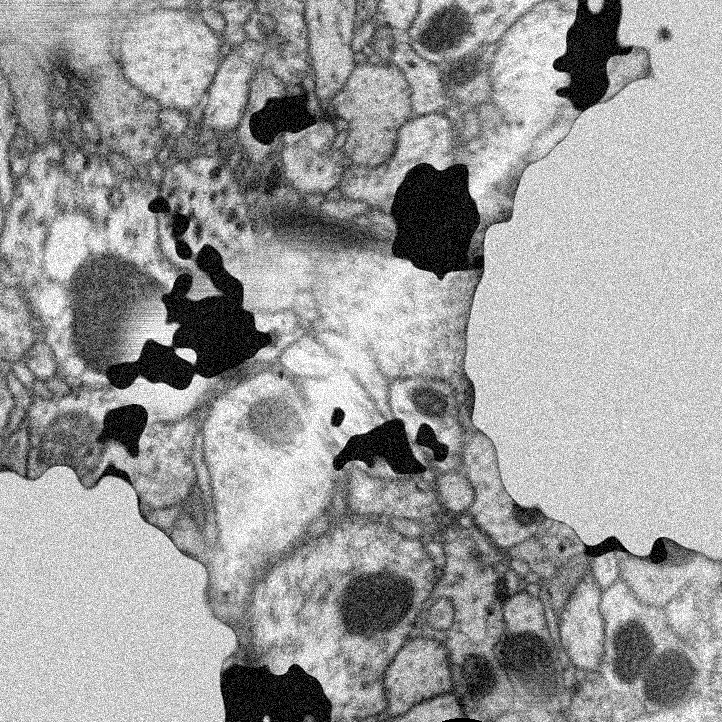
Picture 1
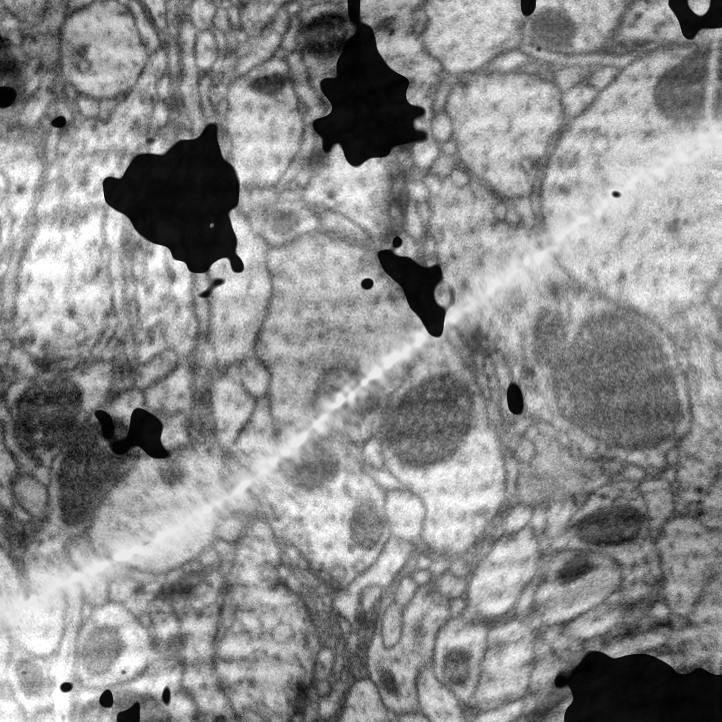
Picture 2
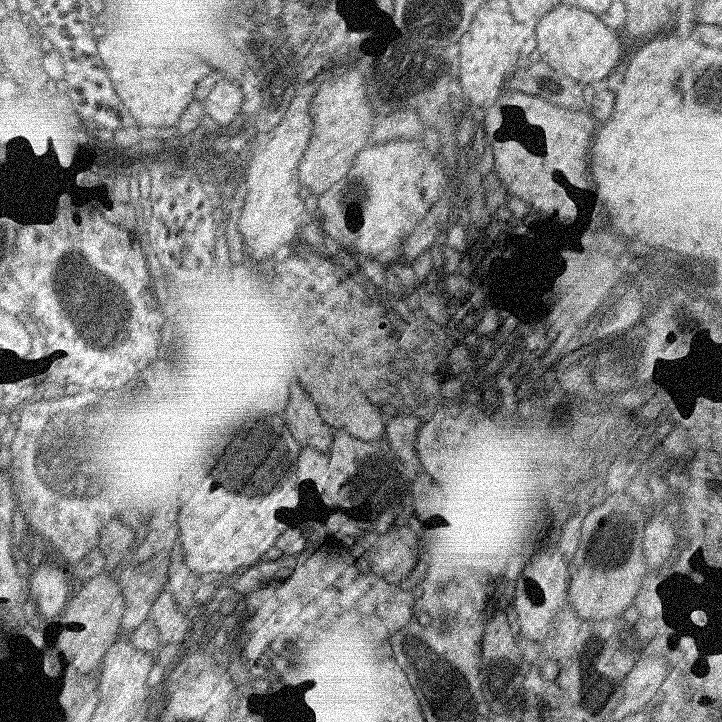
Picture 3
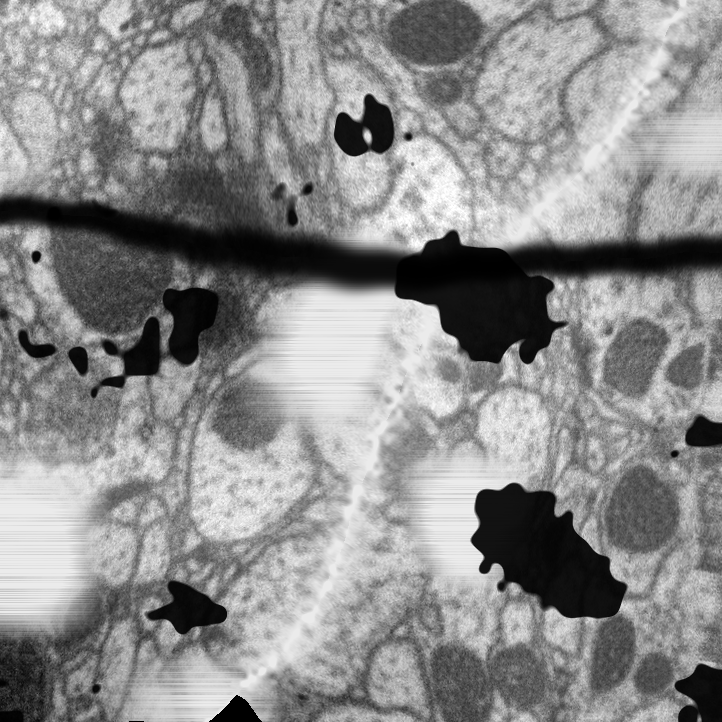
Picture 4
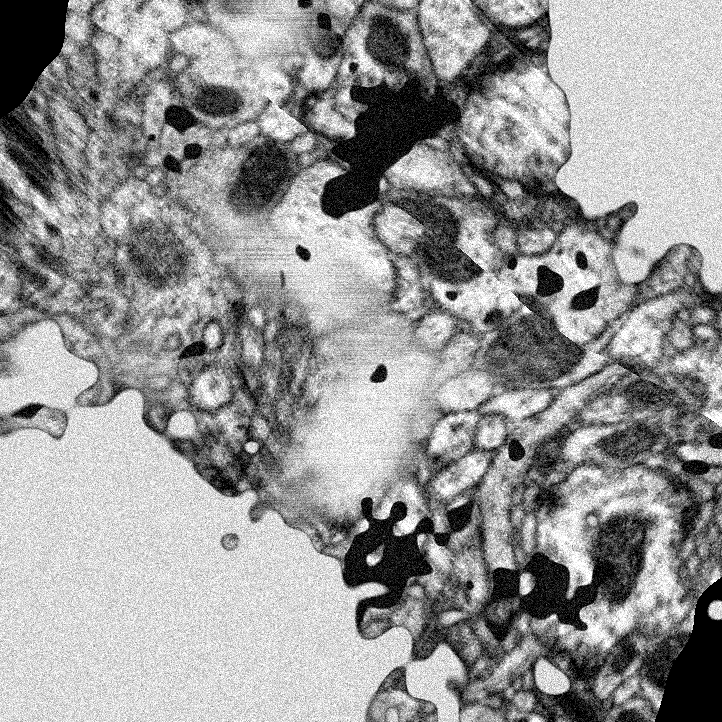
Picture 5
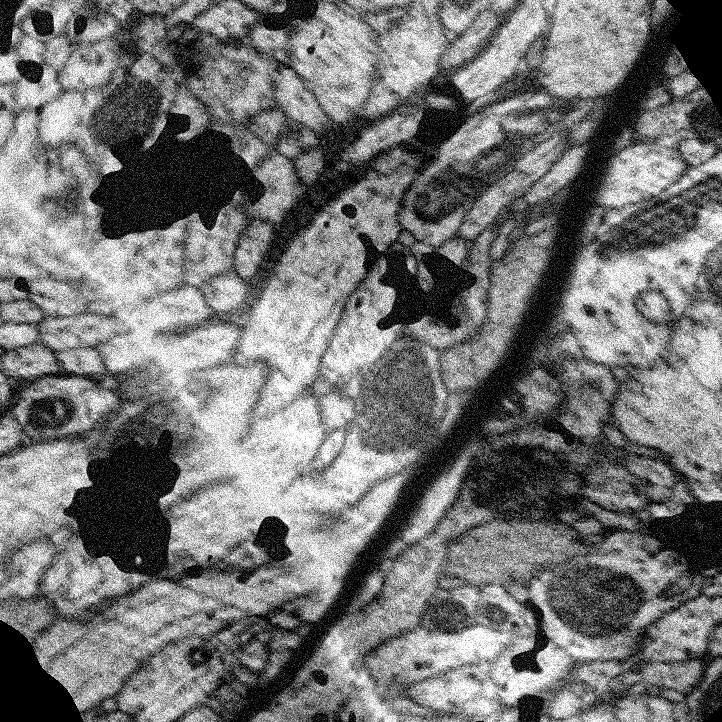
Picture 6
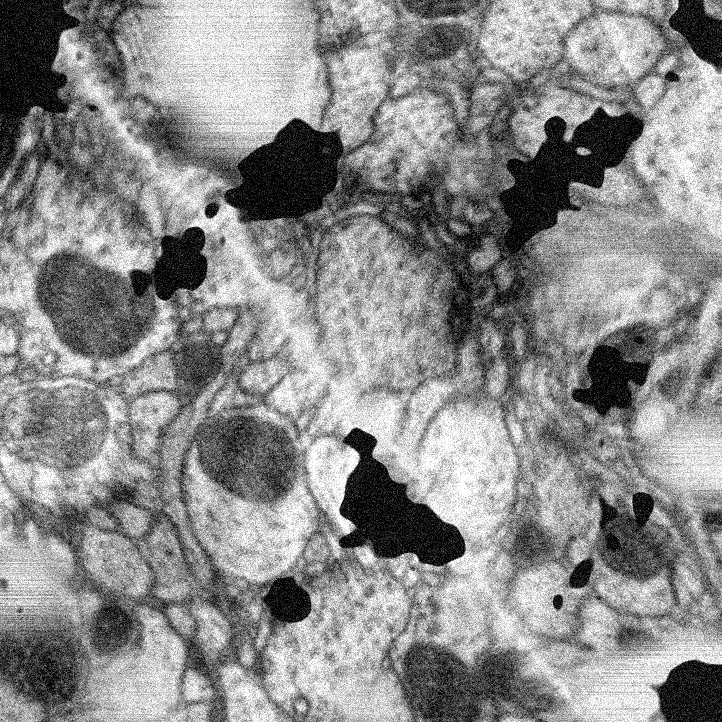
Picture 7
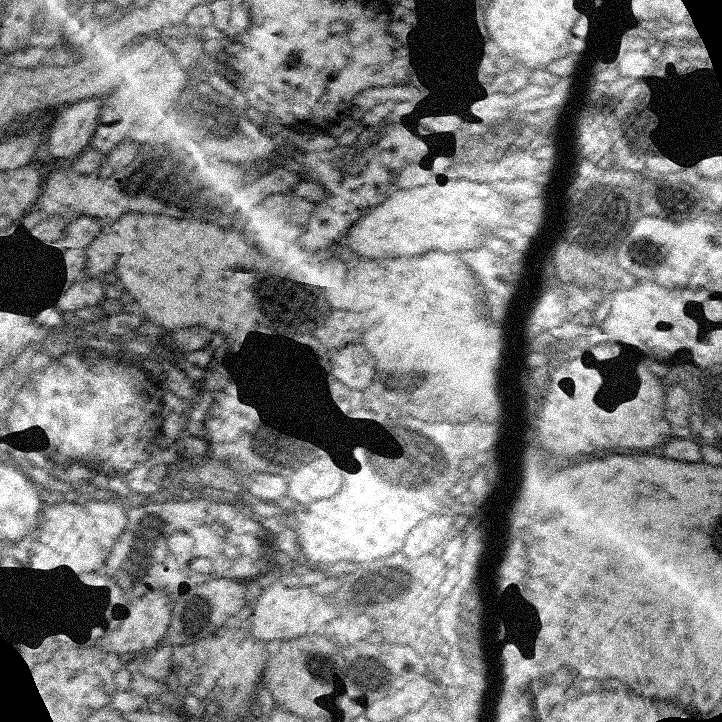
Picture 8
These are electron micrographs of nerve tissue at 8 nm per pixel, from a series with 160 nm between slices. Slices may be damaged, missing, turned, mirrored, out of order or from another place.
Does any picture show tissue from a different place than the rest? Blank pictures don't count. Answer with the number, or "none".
6

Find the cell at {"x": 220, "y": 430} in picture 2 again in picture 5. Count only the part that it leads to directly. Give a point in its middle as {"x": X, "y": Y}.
{"x": 464, "y": 390}

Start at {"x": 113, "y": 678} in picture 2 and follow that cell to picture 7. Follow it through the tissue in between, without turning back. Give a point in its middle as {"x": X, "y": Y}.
{"x": 165, "y": 647}

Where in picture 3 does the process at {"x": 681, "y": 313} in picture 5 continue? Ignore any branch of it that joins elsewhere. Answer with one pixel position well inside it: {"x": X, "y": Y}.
{"x": 115, "y": 539}

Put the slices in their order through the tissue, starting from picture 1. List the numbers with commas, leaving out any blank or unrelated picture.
1, 4, 7, 3, 5, 8, 2

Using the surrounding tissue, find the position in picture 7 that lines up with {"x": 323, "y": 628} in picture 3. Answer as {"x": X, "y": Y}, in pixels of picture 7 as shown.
{"x": 325, "y": 673}

